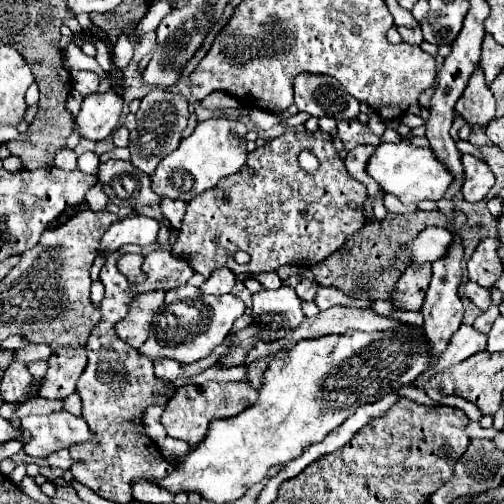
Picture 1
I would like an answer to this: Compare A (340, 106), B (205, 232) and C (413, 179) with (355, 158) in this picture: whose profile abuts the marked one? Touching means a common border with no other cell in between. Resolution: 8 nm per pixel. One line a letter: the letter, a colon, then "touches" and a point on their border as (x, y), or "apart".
A: apart
B: touches (351, 175)
C: touches (367, 163)

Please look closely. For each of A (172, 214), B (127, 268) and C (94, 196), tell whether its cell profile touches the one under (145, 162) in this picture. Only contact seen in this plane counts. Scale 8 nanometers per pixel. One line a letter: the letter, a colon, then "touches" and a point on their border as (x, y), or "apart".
A: apart
B: apart
C: apart

